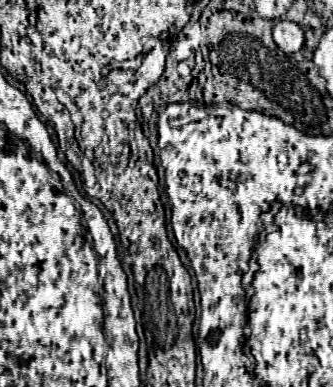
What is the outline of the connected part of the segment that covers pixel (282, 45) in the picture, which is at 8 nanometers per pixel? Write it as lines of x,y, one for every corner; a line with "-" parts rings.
281,19
275,23
273,27
273,41
277,43
277,47
285,53
295,53
303,47
305,37
303,37
303,29
287,19

